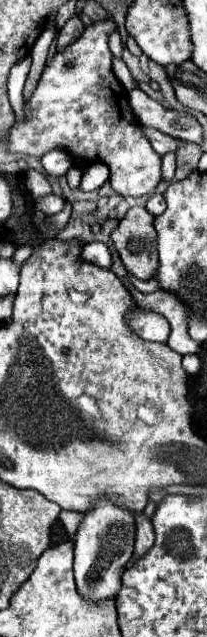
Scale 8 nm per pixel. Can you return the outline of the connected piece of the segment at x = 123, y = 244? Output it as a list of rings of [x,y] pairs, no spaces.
[[[133,207],[109,235],[127,271],[143,281],[151,279],[157,269],[157,241],[153,221],[155,217],[145,207]]]

